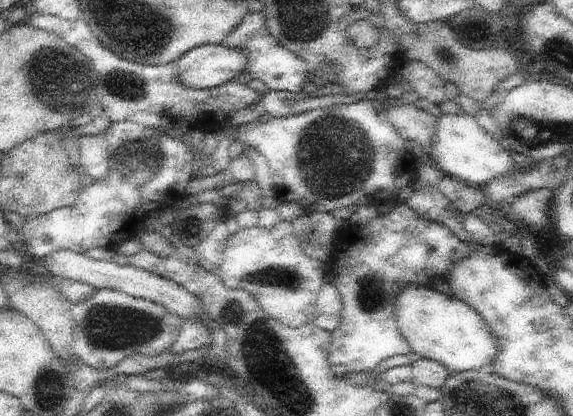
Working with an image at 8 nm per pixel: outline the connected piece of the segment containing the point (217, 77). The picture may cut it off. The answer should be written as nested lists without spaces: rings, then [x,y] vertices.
[[[207,44],[175,62],[177,79],[193,89],[214,89],[247,70],[247,55],[225,45]]]

